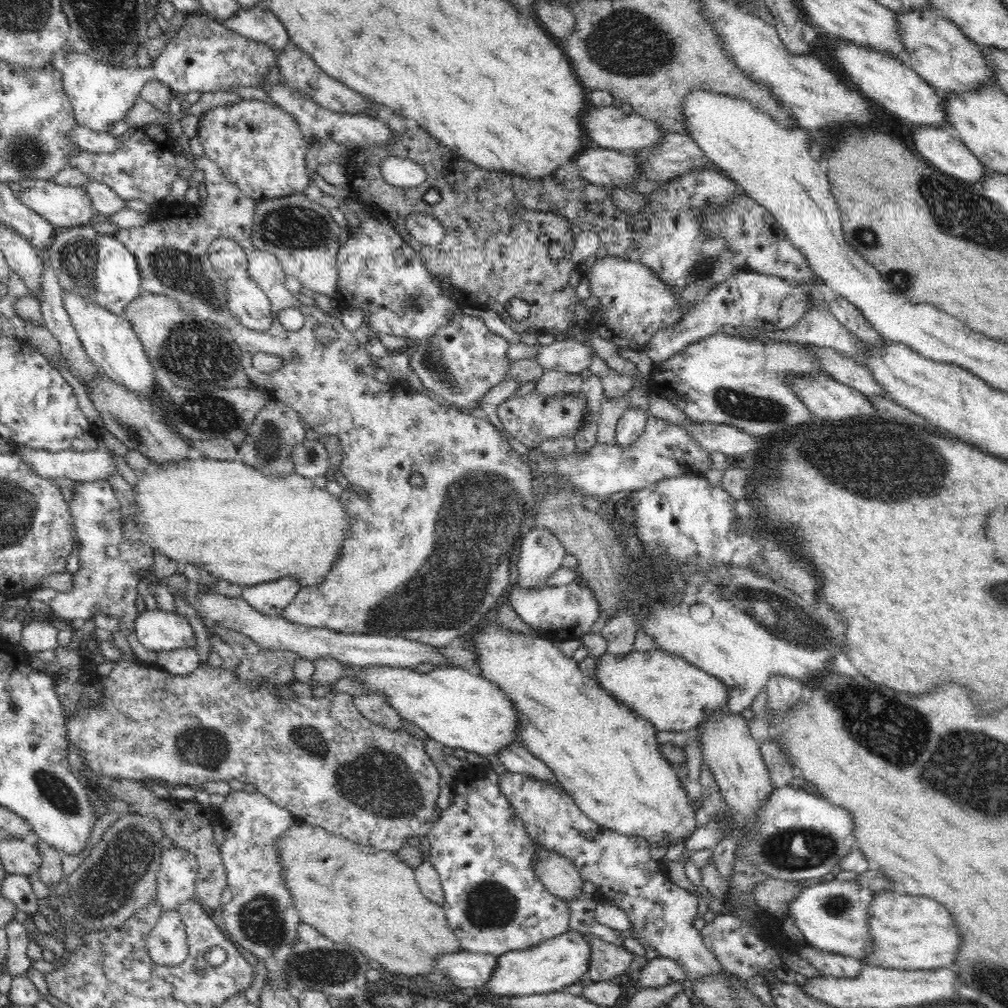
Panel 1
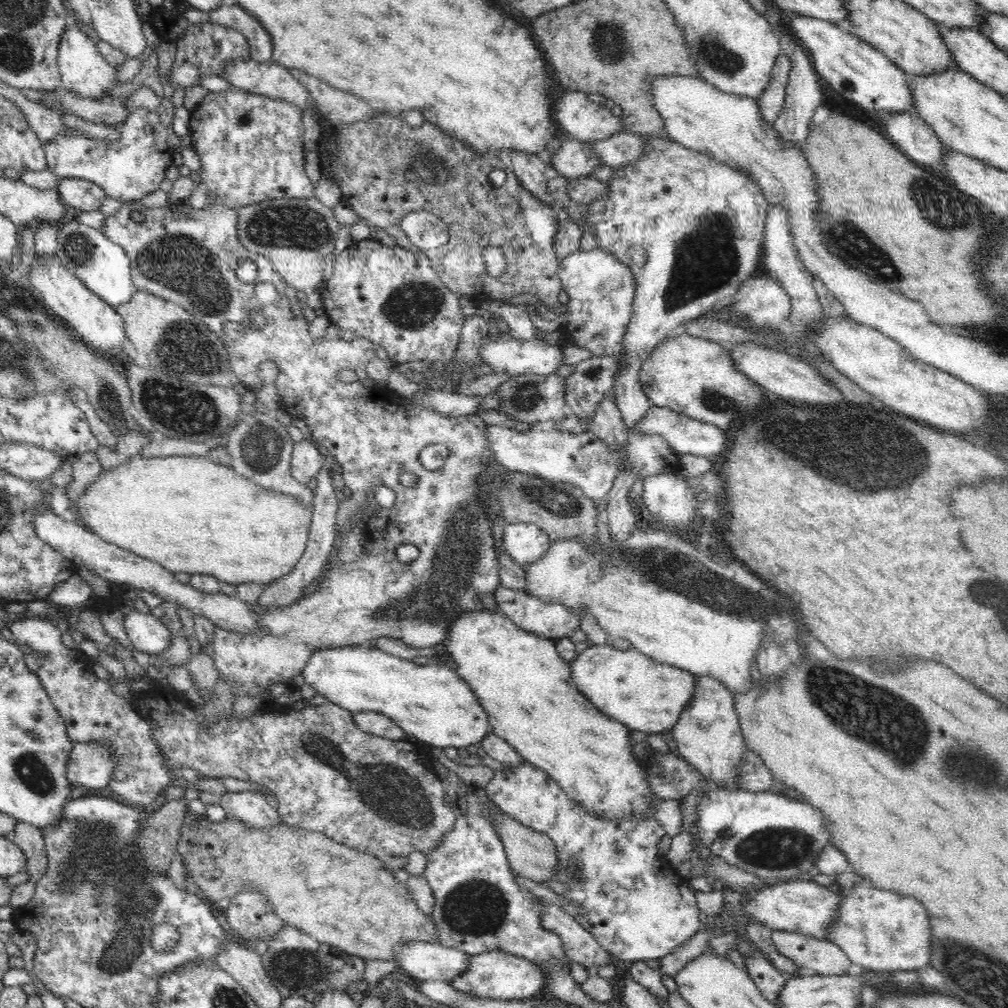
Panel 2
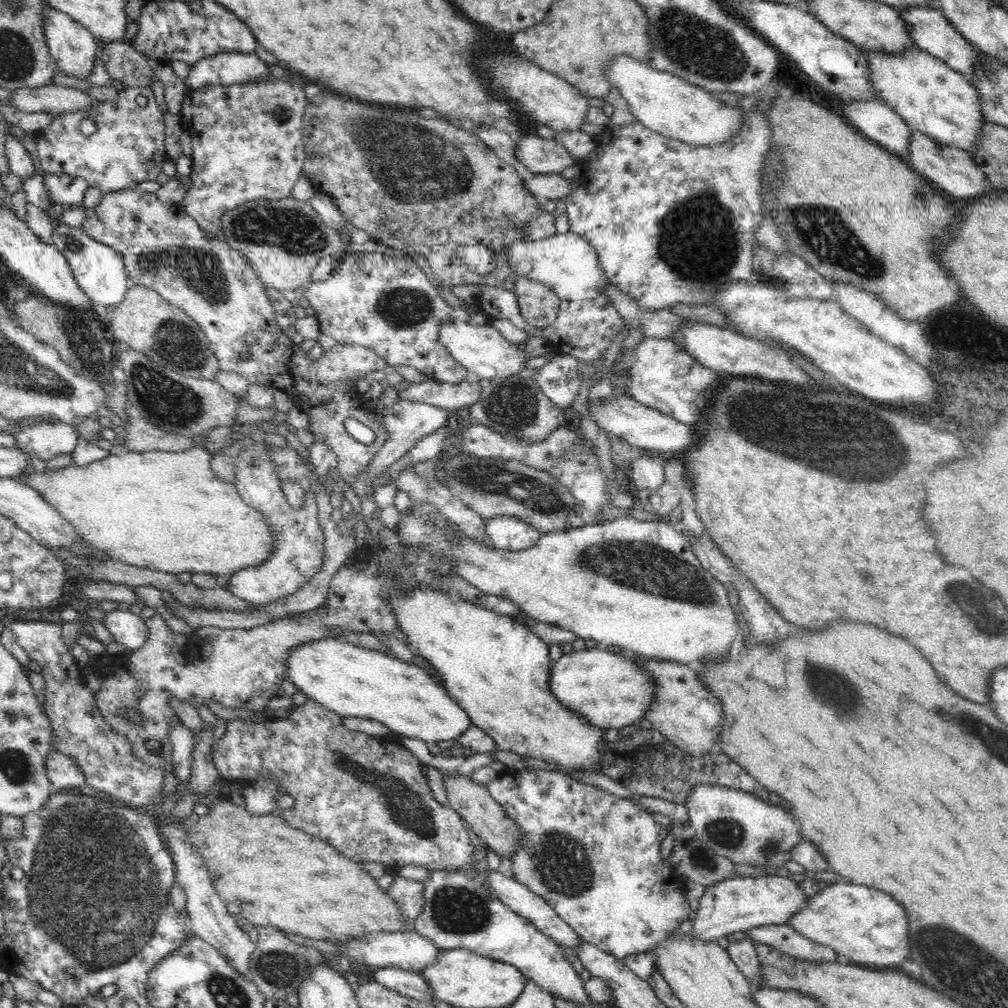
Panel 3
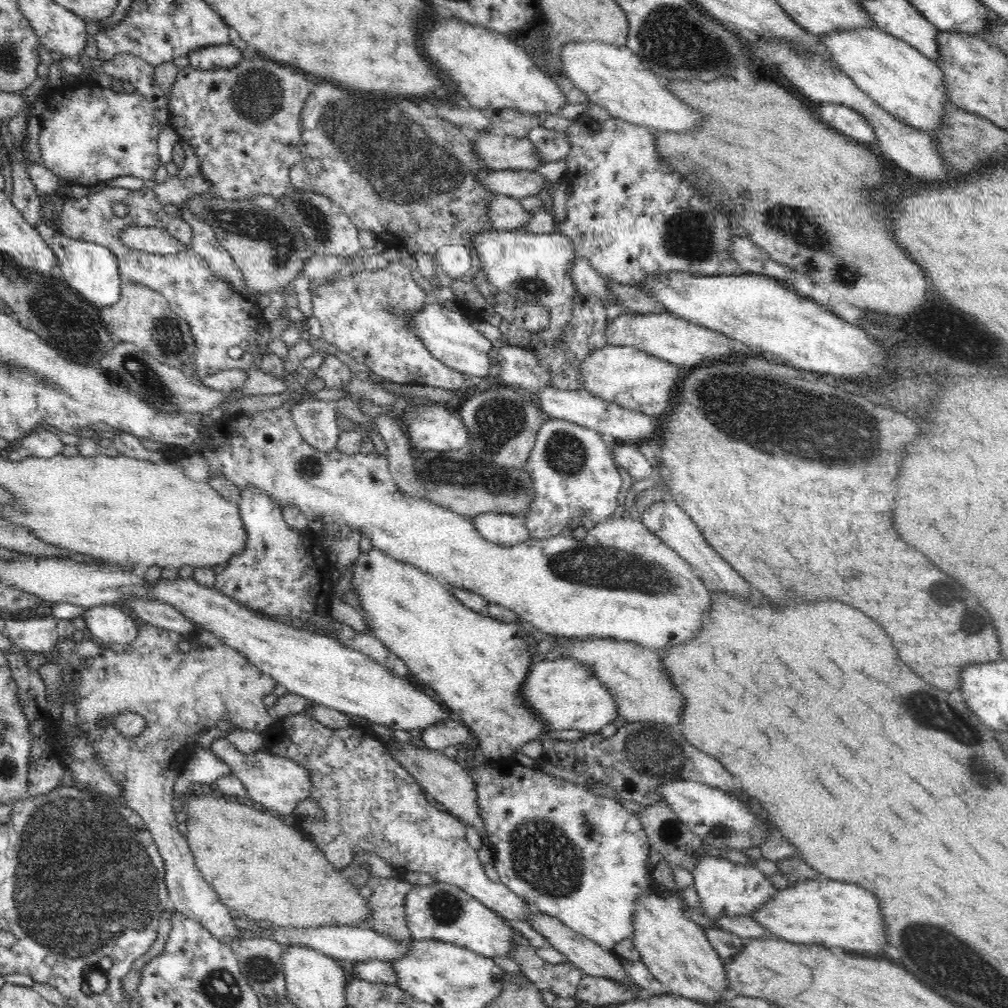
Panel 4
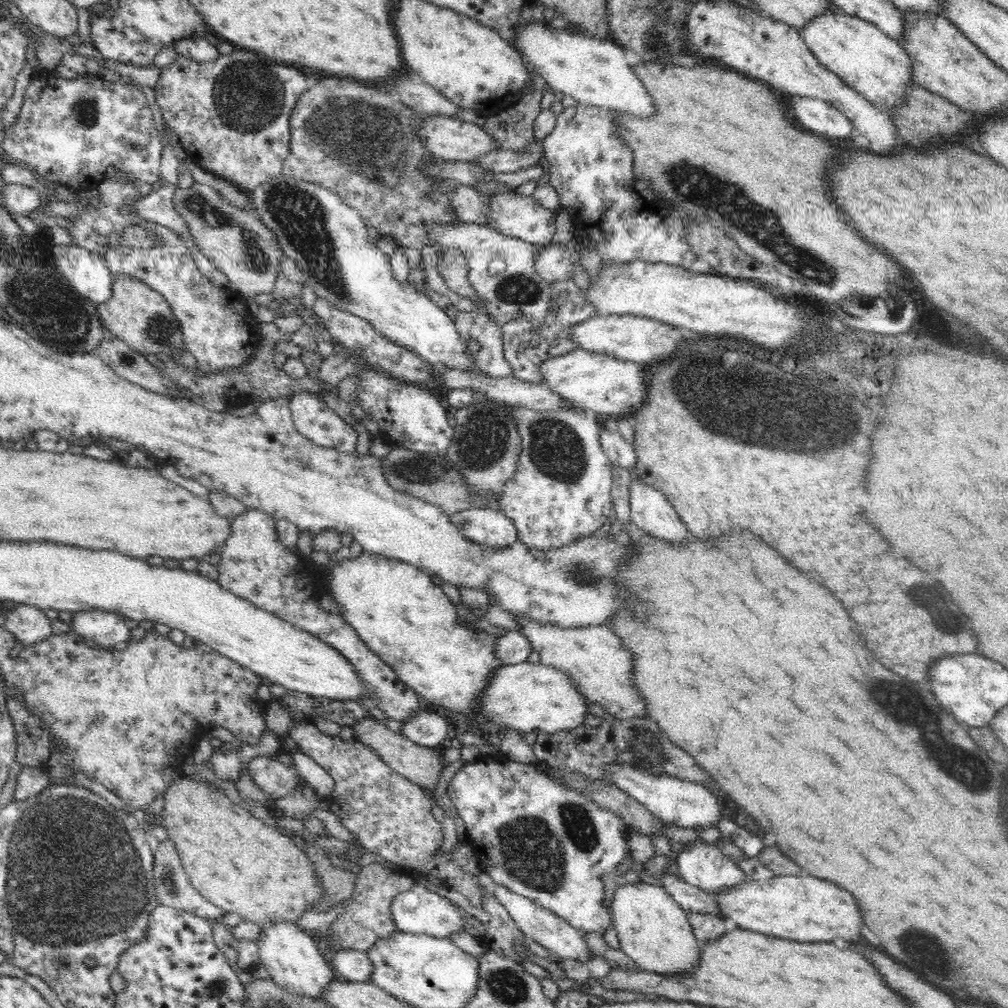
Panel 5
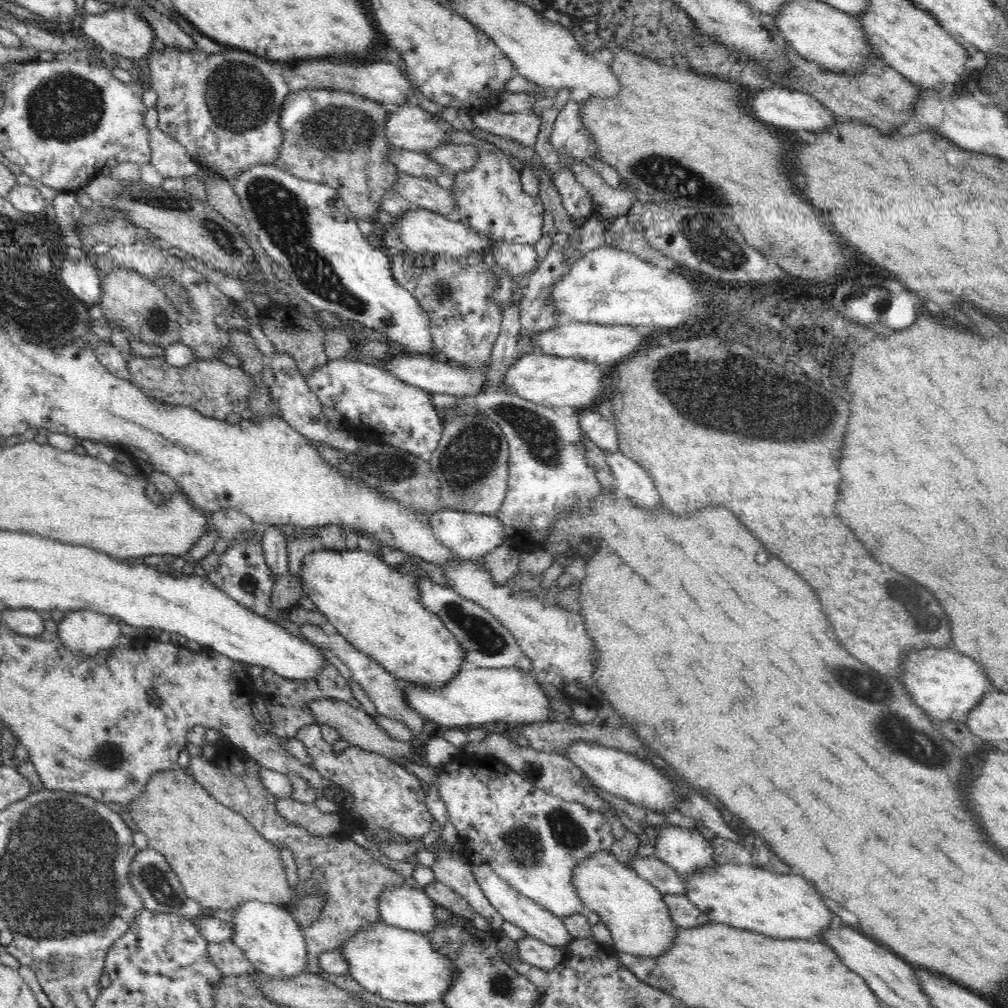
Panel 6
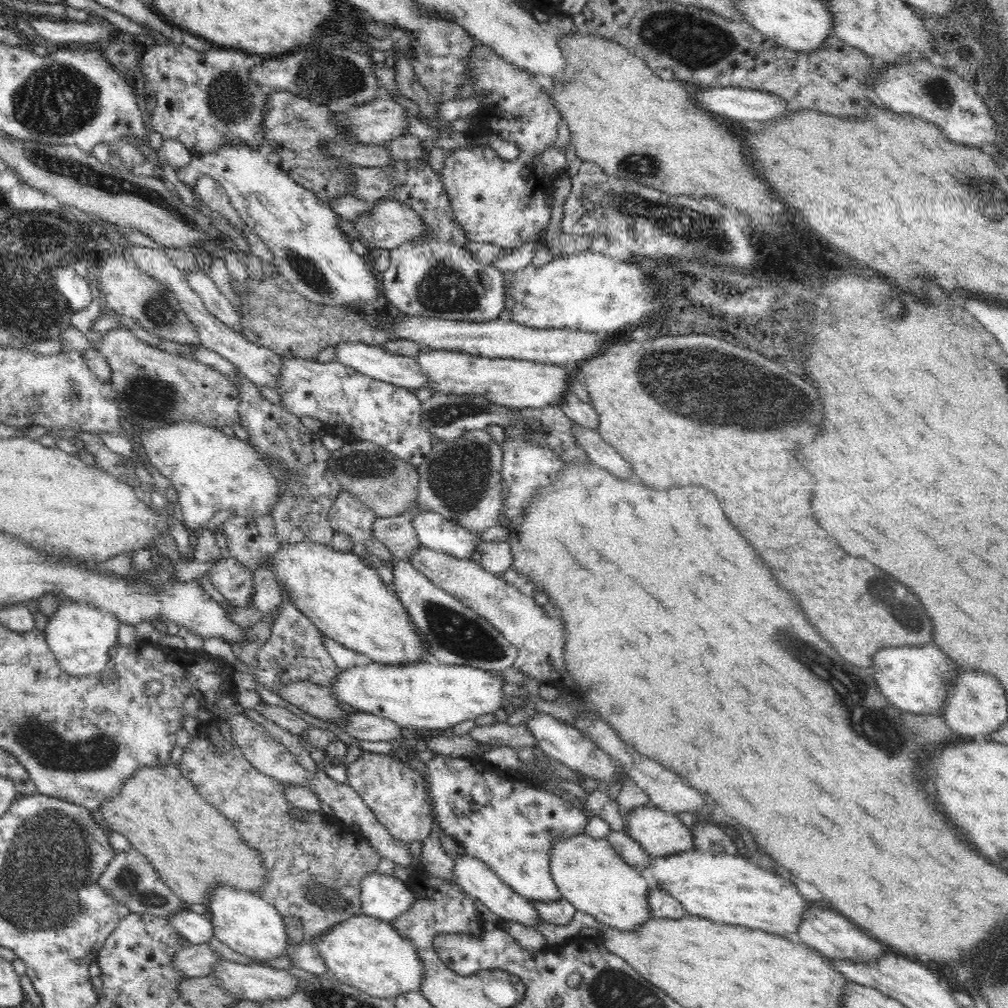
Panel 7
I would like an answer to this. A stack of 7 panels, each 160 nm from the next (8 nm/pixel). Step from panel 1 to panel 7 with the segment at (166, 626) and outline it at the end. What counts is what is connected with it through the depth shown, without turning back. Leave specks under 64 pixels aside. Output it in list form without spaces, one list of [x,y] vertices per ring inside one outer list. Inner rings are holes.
[[[61,600],[43,631],[47,644],[63,672],[67,672],[70,676],[88,676],[106,670],[111,659],[108,652],[112,646],[118,646],[120,623],[116,615],[96,609],[86,602]]]

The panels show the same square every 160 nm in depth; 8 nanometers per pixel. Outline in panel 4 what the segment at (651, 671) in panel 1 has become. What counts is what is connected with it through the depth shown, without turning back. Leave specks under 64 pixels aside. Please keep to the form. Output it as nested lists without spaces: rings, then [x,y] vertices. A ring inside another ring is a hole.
[[[560,657],[532,663],[521,686],[521,699],[549,730],[599,731],[619,716],[617,704],[591,670],[577,660]]]

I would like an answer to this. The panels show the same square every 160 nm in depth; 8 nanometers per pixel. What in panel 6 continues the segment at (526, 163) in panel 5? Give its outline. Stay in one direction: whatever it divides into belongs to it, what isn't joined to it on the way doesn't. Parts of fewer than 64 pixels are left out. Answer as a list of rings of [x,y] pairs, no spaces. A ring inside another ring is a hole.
[[[450,143],[440,145],[432,150],[426,151],[427,158],[438,162],[449,171],[457,173],[458,171],[470,170],[478,160],[480,150],[472,144]]]

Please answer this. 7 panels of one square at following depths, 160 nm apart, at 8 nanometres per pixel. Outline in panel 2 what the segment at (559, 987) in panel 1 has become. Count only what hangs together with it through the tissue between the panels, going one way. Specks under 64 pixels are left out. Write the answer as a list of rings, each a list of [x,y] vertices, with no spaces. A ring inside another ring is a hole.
[[[500,950],[469,955],[466,970],[449,983],[464,994],[491,998],[492,1000],[520,1000],[542,991],[545,985],[546,966],[534,964],[520,956],[506,954]]]

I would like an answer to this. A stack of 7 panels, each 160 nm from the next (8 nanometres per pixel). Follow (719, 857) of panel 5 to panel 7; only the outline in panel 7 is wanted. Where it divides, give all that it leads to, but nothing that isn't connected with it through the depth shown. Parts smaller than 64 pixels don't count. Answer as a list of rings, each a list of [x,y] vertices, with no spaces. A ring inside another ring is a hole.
[[[652,804],[635,806],[626,813],[626,835],[631,836],[650,855],[677,855],[694,849],[695,837],[670,812]]]

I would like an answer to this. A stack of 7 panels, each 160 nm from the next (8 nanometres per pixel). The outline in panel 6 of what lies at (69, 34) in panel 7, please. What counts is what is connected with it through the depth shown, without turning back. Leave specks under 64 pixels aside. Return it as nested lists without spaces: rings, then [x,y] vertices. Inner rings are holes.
[[[122,6],[122,8],[110,7],[105,13],[95,15],[85,13],[74,24],[70,32],[81,34],[92,44],[98,44],[115,58],[124,57],[131,60],[133,58],[136,60],[146,58],[152,52],[152,41],[155,35],[151,24],[129,6]]]

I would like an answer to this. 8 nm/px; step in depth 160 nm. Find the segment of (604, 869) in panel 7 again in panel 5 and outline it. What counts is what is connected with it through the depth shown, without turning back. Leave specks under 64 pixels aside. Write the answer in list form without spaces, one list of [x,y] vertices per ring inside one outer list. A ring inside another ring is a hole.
[[[634,882],[618,886],[609,906],[620,950],[642,969],[662,975],[691,971],[698,966],[701,947],[686,912],[662,887]]]

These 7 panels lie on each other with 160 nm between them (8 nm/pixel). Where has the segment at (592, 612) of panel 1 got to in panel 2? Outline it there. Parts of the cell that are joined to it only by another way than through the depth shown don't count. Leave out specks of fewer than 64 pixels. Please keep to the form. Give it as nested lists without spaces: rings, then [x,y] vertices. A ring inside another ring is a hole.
[[[501,584],[494,590],[493,595],[500,612],[510,618],[522,630],[536,633],[541,637],[556,641],[560,638],[570,636],[574,629],[580,627],[579,614],[575,614],[571,608],[566,608],[559,602],[544,602],[541,598],[530,596],[523,590],[506,588]]]

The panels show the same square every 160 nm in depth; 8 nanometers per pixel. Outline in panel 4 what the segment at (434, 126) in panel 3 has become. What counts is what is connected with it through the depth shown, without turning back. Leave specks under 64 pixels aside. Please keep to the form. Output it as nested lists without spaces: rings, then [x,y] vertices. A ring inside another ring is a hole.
[[[318,82],[316,84],[316,90],[309,94],[299,118],[299,125],[301,128],[301,141],[299,142],[301,158],[308,157],[320,160],[321,171],[315,177],[310,177],[306,169],[301,168],[300,163],[296,163],[289,172],[292,186],[296,189],[309,190],[330,198],[330,200],[344,209],[344,213],[352,219],[352,223],[356,225],[356,228],[358,228],[360,232],[372,232],[376,241],[381,242],[386,248],[395,248],[400,252],[408,251],[412,254],[424,253],[433,262],[433,270],[435,271],[435,277],[439,281],[439,285],[442,287],[450,287],[453,280],[456,279],[452,279],[444,273],[437,257],[438,249],[448,244],[470,246],[473,242],[471,238],[474,235],[482,234],[484,231],[493,229],[487,215],[487,200],[494,194],[483,184],[480,184],[479,180],[475,177],[478,172],[484,171],[485,173],[491,169],[487,168],[487,166],[475,156],[472,139],[462,134],[462,131],[457,125],[441,117],[428,117],[426,111],[404,97],[386,96],[382,93],[370,94],[370,92],[352,89],[344,90],[342,88],[336,88],[336,86],[328,84],[328,82]]]

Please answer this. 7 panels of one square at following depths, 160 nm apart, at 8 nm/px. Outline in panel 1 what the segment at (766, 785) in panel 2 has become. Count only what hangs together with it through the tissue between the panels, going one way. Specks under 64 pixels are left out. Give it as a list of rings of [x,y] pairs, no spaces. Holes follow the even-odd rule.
[[[775,740],[759,742],[760,753],[764,757],[764,765],[768,767],[770,779],[772,779],[772,787],[774,789],[787,786],[793,778],[801,776],[802,771],[792,767],[790,761],[786,759],[784,751],[780,749],[780,745]]]

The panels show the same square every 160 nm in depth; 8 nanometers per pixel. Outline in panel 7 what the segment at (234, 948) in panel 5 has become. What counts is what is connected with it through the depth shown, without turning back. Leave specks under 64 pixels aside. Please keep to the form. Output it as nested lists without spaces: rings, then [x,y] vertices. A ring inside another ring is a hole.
[[[208,943],[185,944],[176,952],[171,966],[183,976],[203,977],[212,974],[222,959],[208,947]]]

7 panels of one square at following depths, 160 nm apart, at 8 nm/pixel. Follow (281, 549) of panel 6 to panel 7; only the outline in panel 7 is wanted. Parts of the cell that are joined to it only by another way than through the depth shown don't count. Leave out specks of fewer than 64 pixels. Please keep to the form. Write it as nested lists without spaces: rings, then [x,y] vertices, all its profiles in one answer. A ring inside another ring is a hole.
[[[264,558],[253,574],[253,599],[250,606],[265,614],[262,620],[273,626],[282,606],[282,589],[267,562]]]

